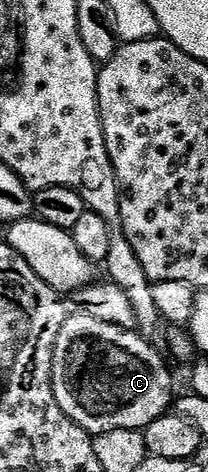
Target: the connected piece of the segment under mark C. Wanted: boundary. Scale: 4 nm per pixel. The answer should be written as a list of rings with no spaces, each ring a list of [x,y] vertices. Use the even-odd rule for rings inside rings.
[[[68,314],[62,324],[62,328],[58,332],[56,343],[52,349],[52,395],[54,400],[58,400],[58,408],[62,408],[62,412],[71,422],[77,422],[81,428],[93,436],[105,434],[106,432],[114,432],[115,430],[144,431],[151,422],[158,420],[169,411],[170,405],[174,400],[174,393],[172,394],[172,374],[168,371],[163,360],[160,359],[159,352],[148,341],[147,337],[141,336],[135,329],[106,324],[102,320],[94,320],[94,316]]]

